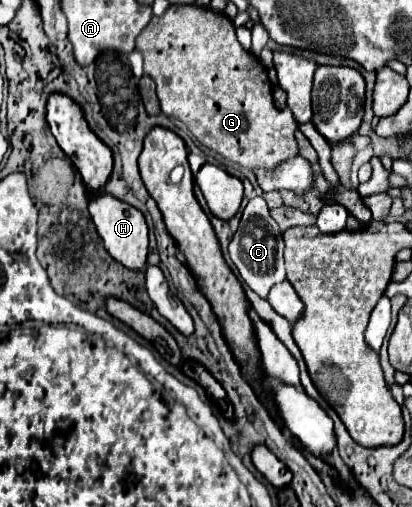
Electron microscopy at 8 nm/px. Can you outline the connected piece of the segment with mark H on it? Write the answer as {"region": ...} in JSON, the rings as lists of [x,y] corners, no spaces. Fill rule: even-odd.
{"region":[[[95,192],[89,198],[89,212],[97,226],[99,236],[103,238],[107,252],[115,260],[119,260],[123,266],[127,266],[131,270],[143,270],[145,260],[147,260],[147,246],[149,246],[149,240],[147,240],[149,230],[147,230],[143,212],[139,212],[131,204],[115,198],[113,194],[107,194],[107,192]]]}

